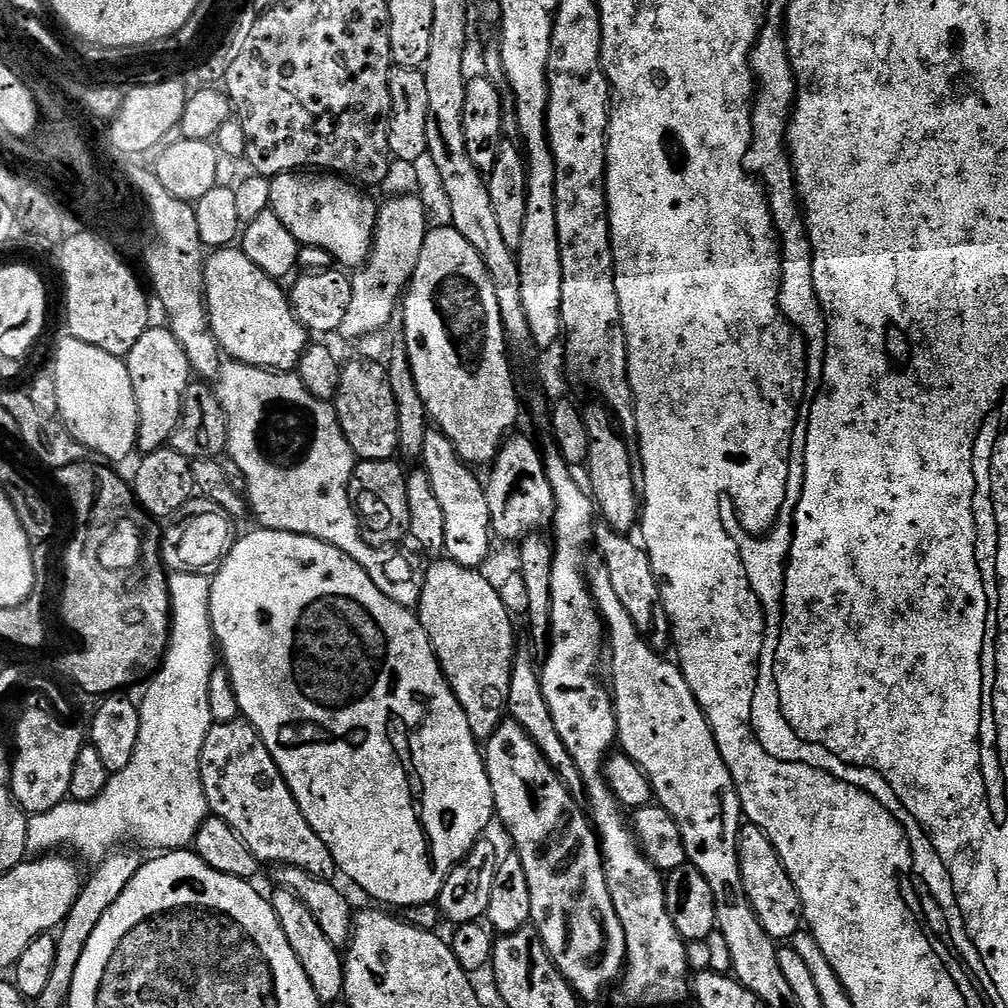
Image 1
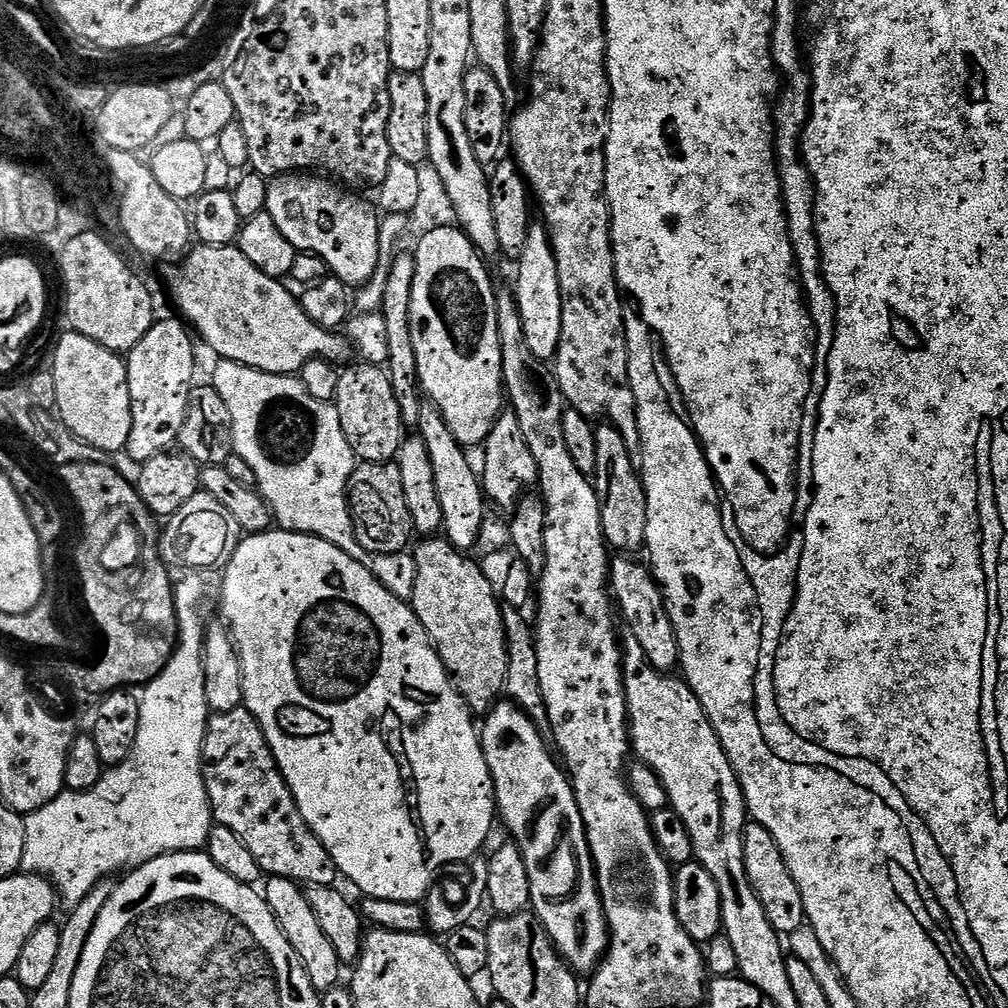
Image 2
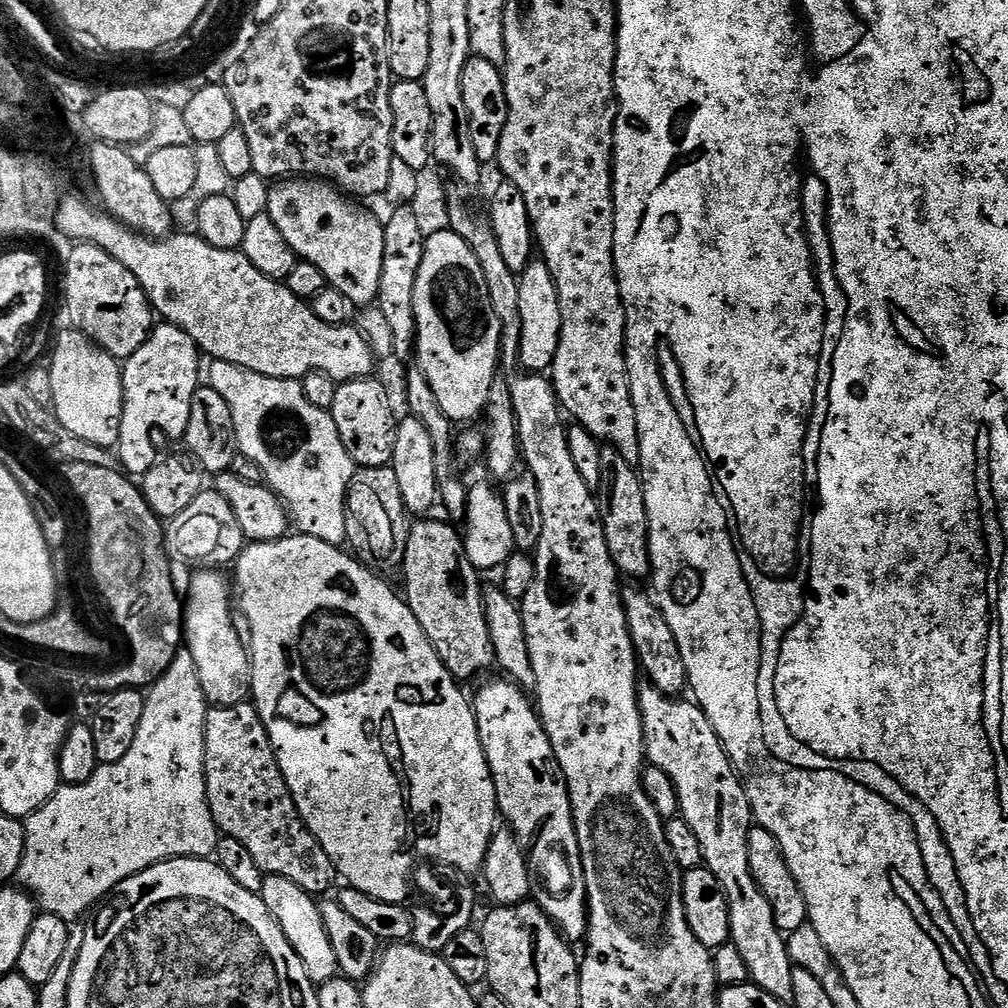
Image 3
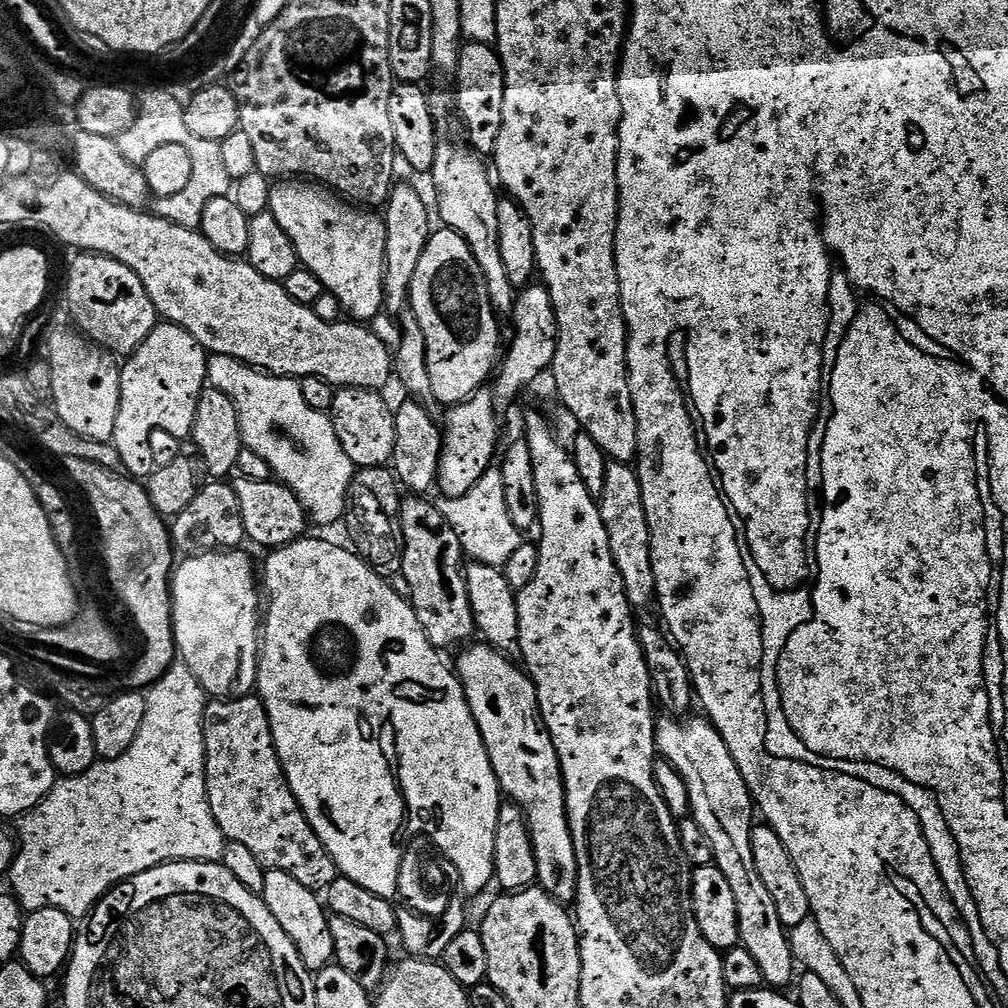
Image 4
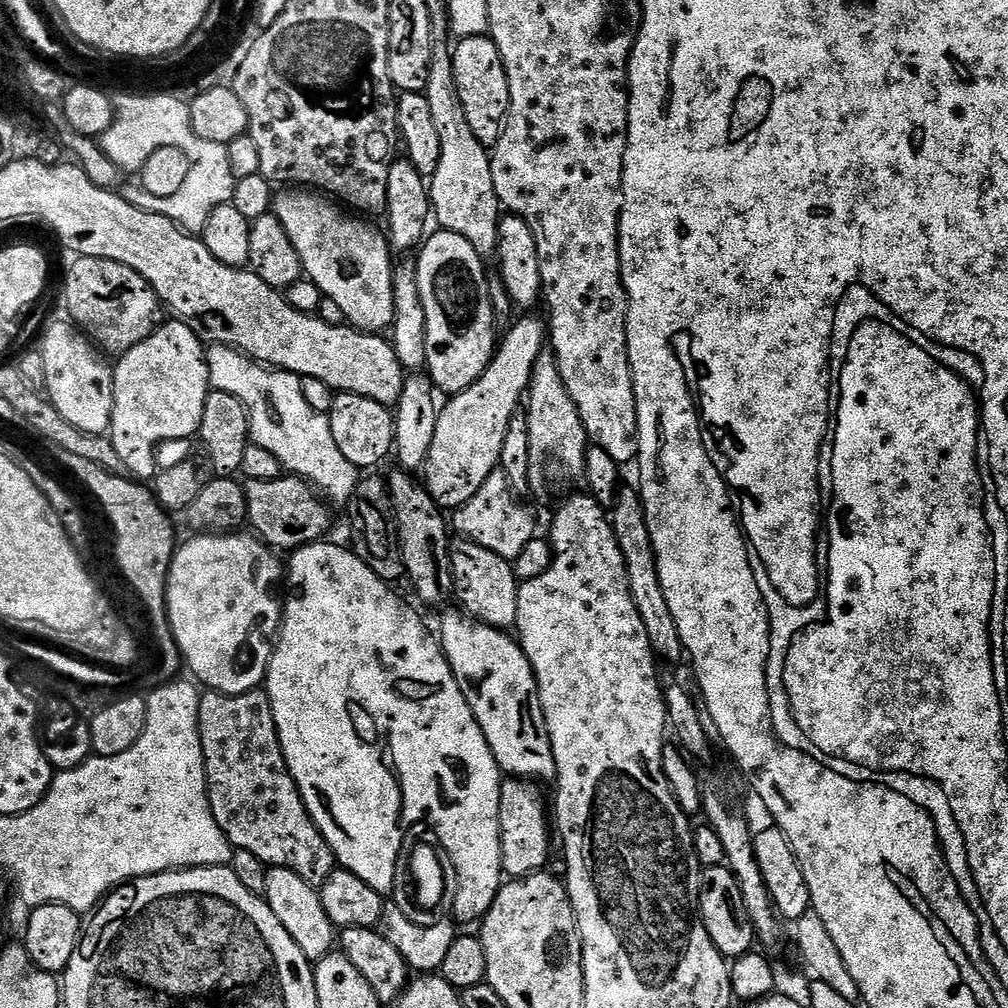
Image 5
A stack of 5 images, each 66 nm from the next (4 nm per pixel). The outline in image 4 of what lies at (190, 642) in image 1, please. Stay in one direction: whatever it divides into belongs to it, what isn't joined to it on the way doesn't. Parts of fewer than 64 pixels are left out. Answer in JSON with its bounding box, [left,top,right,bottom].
[6,662,225,918]

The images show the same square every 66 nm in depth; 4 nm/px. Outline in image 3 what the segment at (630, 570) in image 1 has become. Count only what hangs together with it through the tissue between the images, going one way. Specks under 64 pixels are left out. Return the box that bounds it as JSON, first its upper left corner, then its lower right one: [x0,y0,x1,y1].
[623,588,688,698]

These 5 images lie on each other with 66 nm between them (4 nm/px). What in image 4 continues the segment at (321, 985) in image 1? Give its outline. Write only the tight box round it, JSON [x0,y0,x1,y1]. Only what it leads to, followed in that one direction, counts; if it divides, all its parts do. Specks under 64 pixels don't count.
[262,870,336,973]

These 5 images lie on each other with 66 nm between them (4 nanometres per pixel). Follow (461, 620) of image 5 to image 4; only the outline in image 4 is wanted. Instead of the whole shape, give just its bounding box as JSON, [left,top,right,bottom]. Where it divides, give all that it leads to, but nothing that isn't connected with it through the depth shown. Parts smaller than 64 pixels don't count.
[454,643,578,898]

